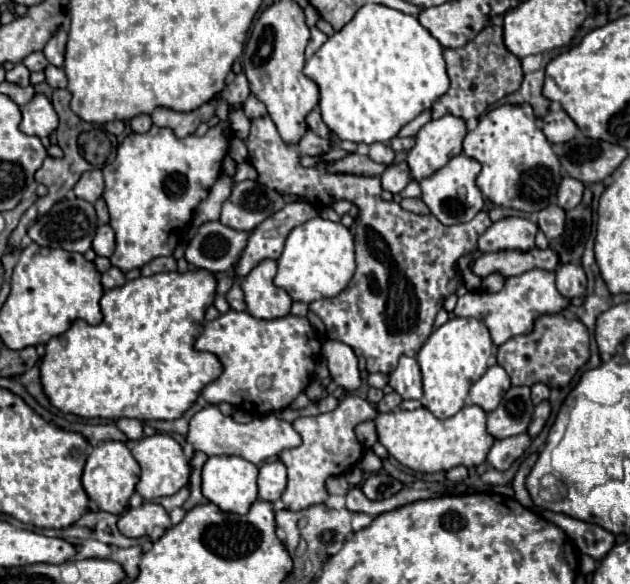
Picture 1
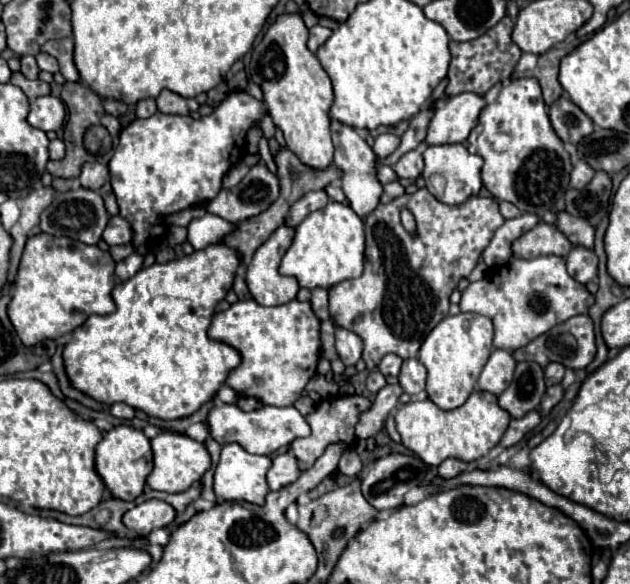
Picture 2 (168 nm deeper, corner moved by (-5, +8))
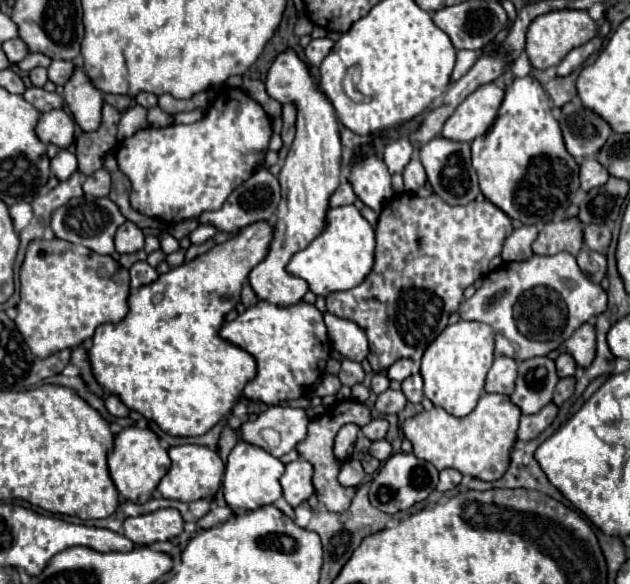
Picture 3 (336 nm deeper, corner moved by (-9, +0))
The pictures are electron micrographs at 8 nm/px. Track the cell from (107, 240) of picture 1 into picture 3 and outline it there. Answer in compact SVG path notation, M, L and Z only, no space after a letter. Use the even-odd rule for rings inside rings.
M127 221L125 225L121 225L117 229L115 249L117 249L117 253L135 253L135 251L143 249L143 239L145 239L143 231L135 223Z

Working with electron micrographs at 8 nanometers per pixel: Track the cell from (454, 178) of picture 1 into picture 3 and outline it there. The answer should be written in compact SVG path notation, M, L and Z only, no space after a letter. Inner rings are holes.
M437 135L433 141L425 143L419 149L419 159L427 171L427 181L433 191L449 205L467 205L479 195L477 173L471 167L471 143L467 141L449 141L447 137Z

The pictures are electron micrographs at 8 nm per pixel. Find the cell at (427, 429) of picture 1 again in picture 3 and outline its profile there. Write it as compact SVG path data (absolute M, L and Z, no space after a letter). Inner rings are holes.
M483 393L477 407L465 417L453 417L441 407L423 411L403 423L405 437L413 443L413 453L435 465L437 471L457 469L481 481L497 481L509 467L509 453L517 441L521 409L499 393Z

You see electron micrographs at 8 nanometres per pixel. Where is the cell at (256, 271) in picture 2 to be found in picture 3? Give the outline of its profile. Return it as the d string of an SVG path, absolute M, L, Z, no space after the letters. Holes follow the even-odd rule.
M287 49L283 51L281 55L277 55L277 59L273 61L271 69L269 69L269 75L267 75L267 81L265 81L265 87L267 87L267 93L277 99L279 103L297 103L297 135L289 147L289 153L287 153L287 159L285 159L285 165L279 173L279 183L281 183L281 205L277 207L277 223L275 223L275 237L271 241L271 249L269 249L269 255L265 261L261 261L249 275L249 283L253 287L253 291L257 293L259 299L263 301L269 301L269 303L275 303L279 307L287 307L287 305L293 305L293 303L299 303L303 299L303 295L309 291L309 285L305 279L299 279L291 273L287 273L287 263L289 259L293 257L295 251L301 251L305 249L327 225L327 211L329 211L329 197L335 193L337 185L339 185L339 177L341 177L341 141L339 141L339 123L335 119L335 109L333 105L329 103L329 99L317 91L313 87L313 79L305 67L305 63L295 55L293 49Z

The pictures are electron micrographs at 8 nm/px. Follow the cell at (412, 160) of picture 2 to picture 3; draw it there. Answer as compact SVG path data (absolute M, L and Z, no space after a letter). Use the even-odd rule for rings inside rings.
M417 155L405 167L403 179L405 179L405 191L411 191L411 193L415 193L419 187L425 185L427 175L425 175L425 169L423 169L423 165L421 165L421 161L419 161Z

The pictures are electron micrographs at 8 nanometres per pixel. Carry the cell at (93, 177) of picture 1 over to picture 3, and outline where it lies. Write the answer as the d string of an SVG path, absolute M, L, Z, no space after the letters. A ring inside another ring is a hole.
M99 169L97 173L89 175L83 183L83 191L93 197L107 197L109 189L111 189L111 175L105 169Z

